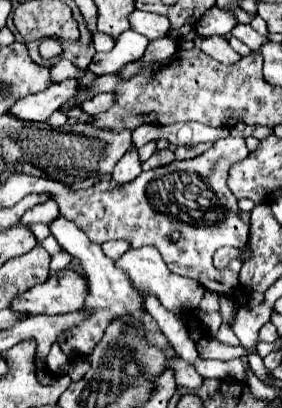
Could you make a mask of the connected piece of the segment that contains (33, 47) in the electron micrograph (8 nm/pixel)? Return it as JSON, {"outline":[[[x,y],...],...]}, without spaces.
{"outline":[[[40,41],[36,42],[26,42],[26,46],[28,46],[28,52],[30,52],[30,58],[36,62],[36,64],[44,64],[44,66],[52,66],[52,64],[56,64],[56,60],[58,58],[52,58],[52,59],[43,59],[40,58],[39,54],[39,45]]]}

